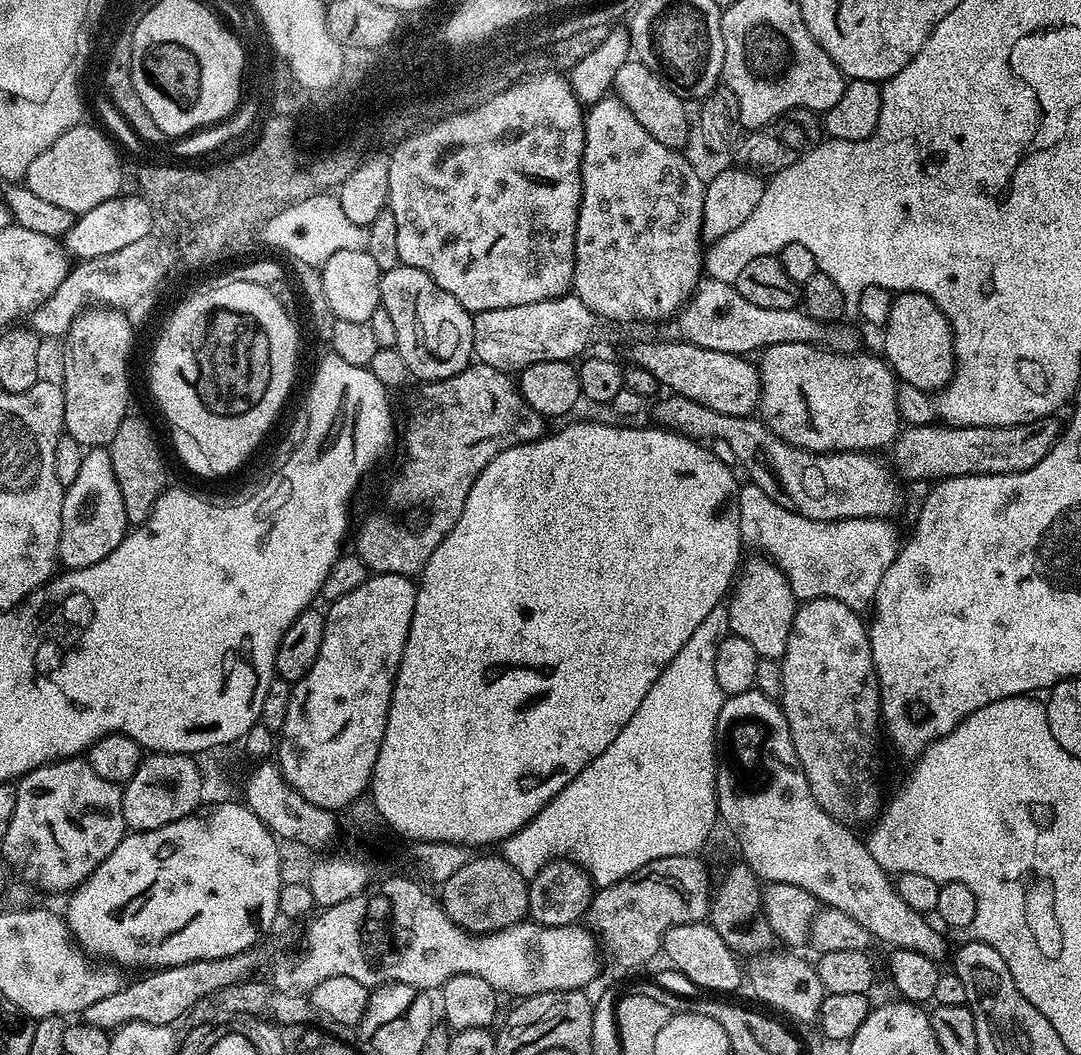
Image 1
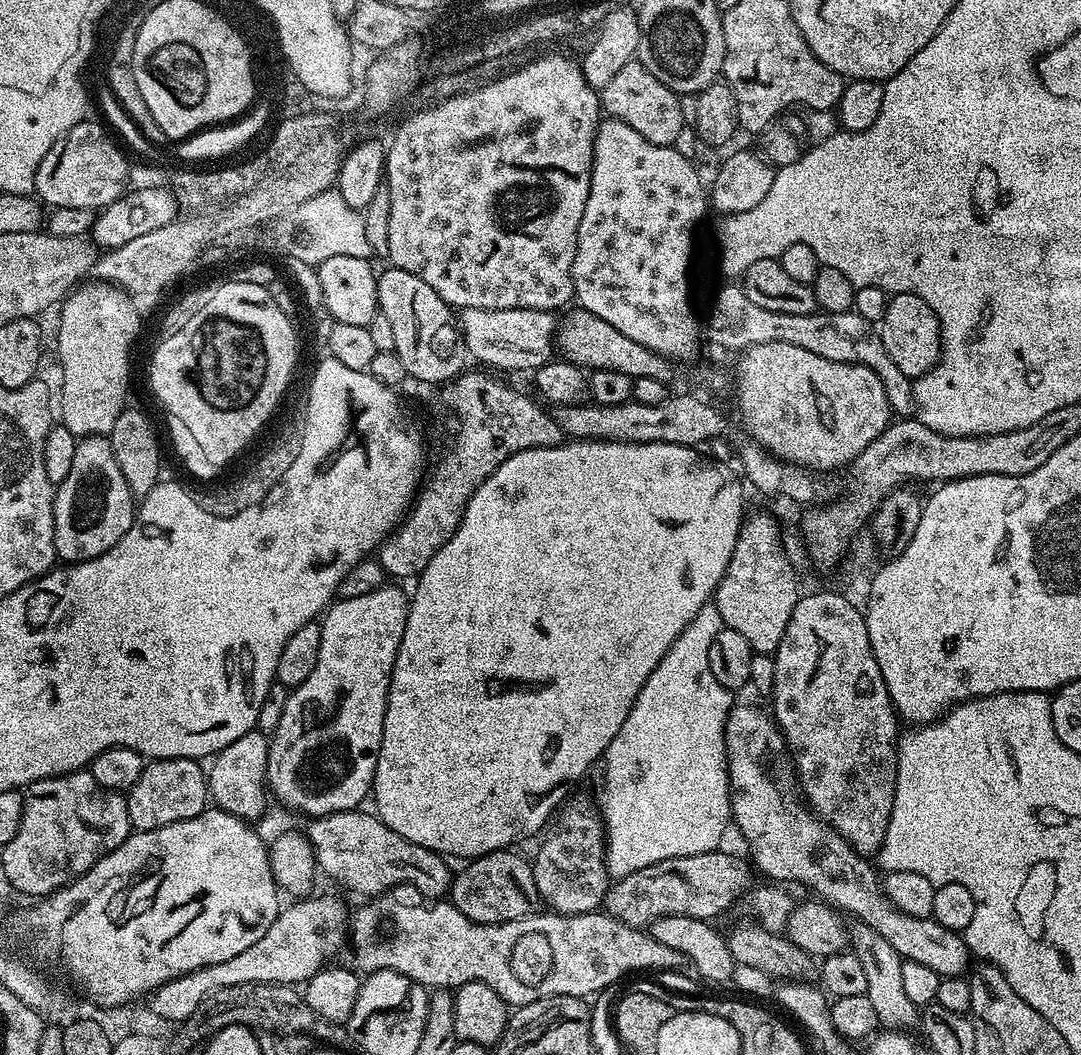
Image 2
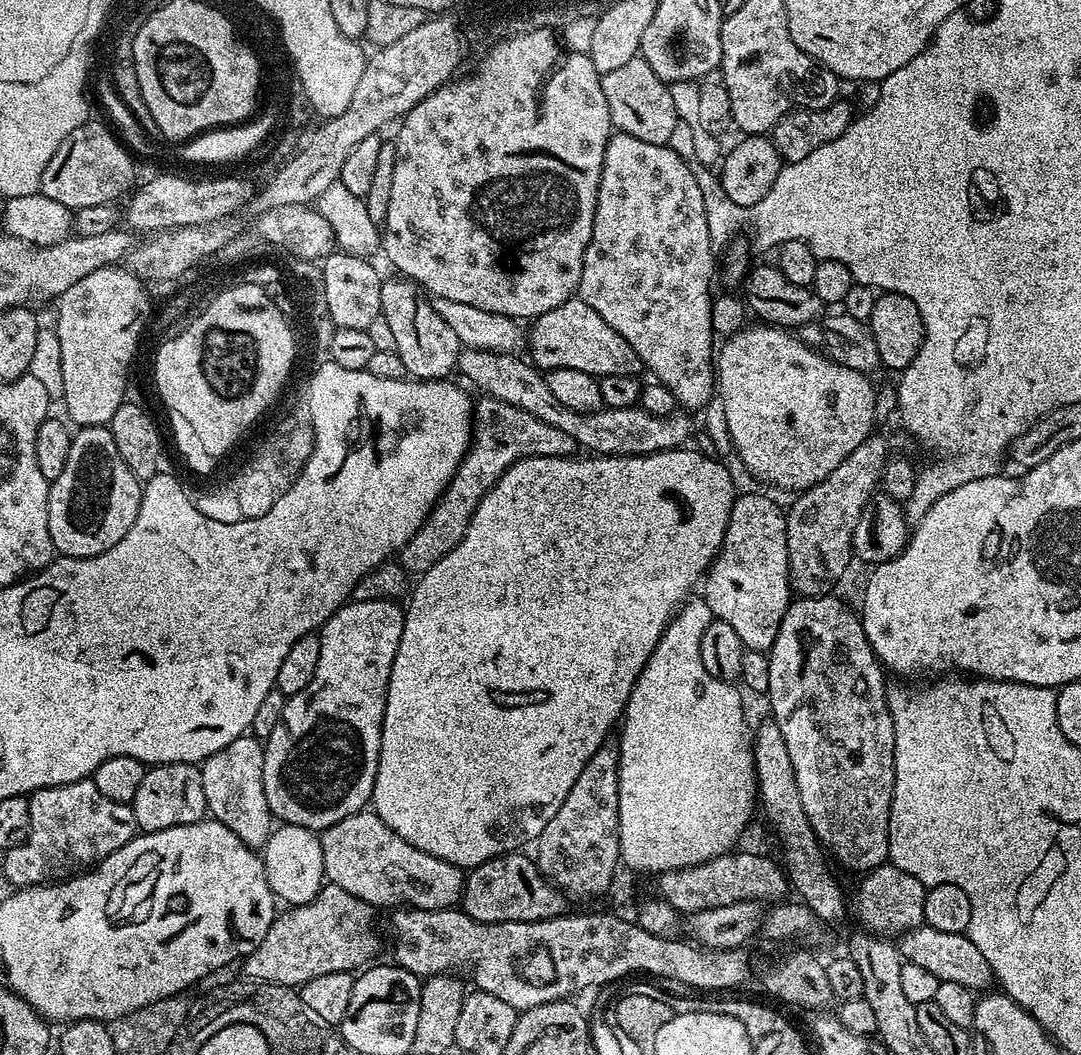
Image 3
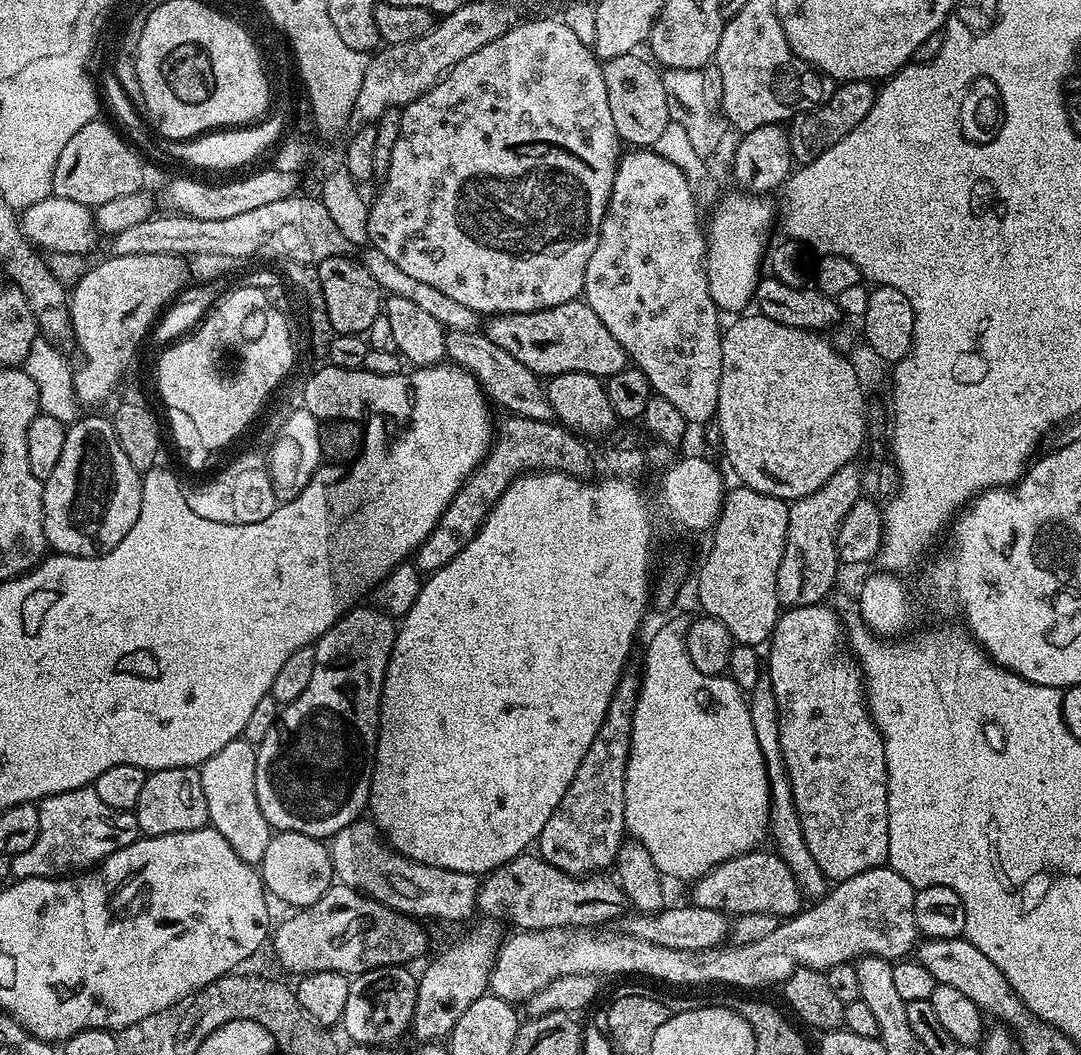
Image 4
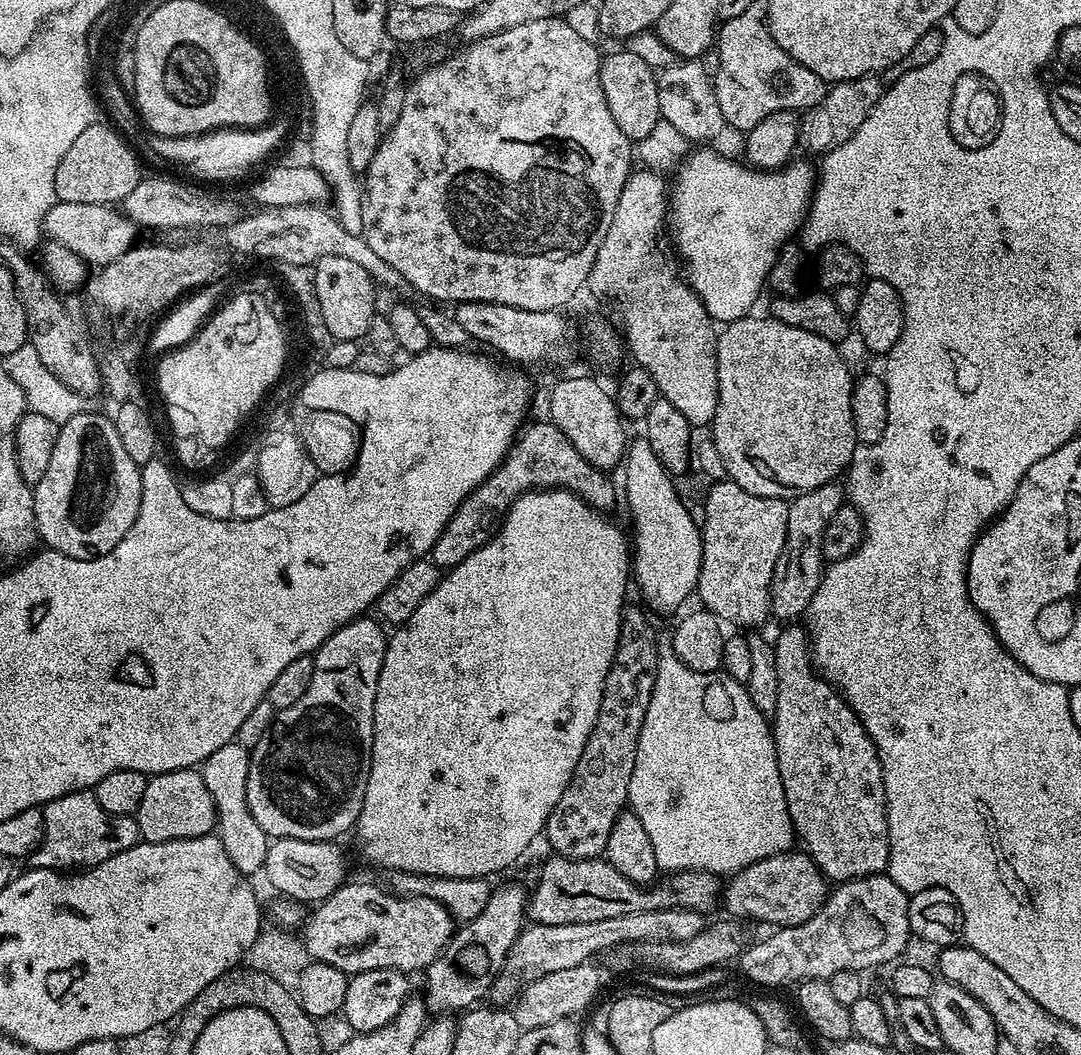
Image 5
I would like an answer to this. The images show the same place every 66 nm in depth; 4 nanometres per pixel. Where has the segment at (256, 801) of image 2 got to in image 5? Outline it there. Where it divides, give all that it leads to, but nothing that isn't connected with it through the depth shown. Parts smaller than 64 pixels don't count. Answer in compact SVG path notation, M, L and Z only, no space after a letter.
M233 740L204 761L200 773L206 782L206 788L214 798L218 835L226 847L230 862L234 863L240 873L254 876L254 873L258 874L264 867L270 838L255 821L246 802L246 778L249 777L250 760L249 749Z

